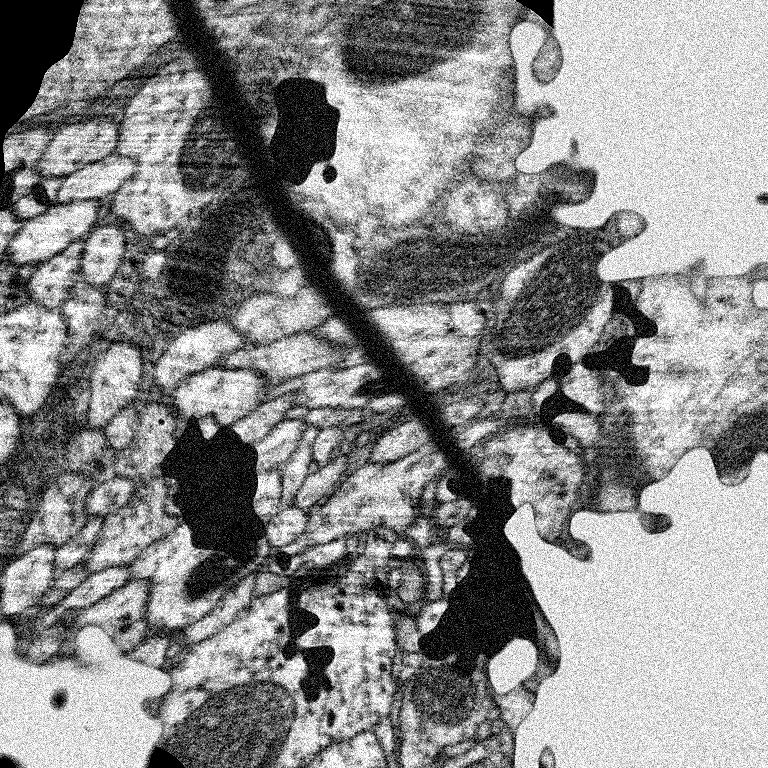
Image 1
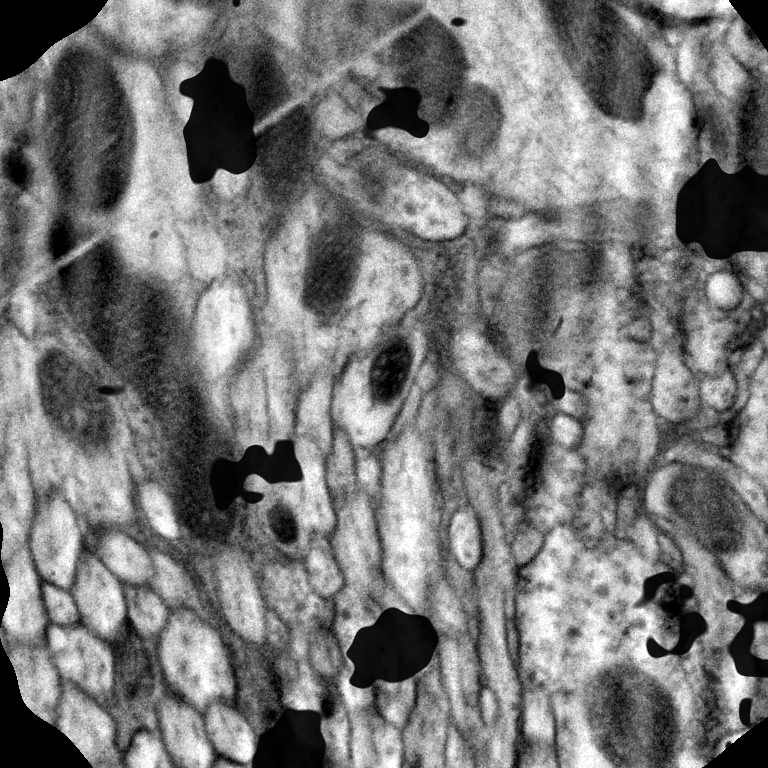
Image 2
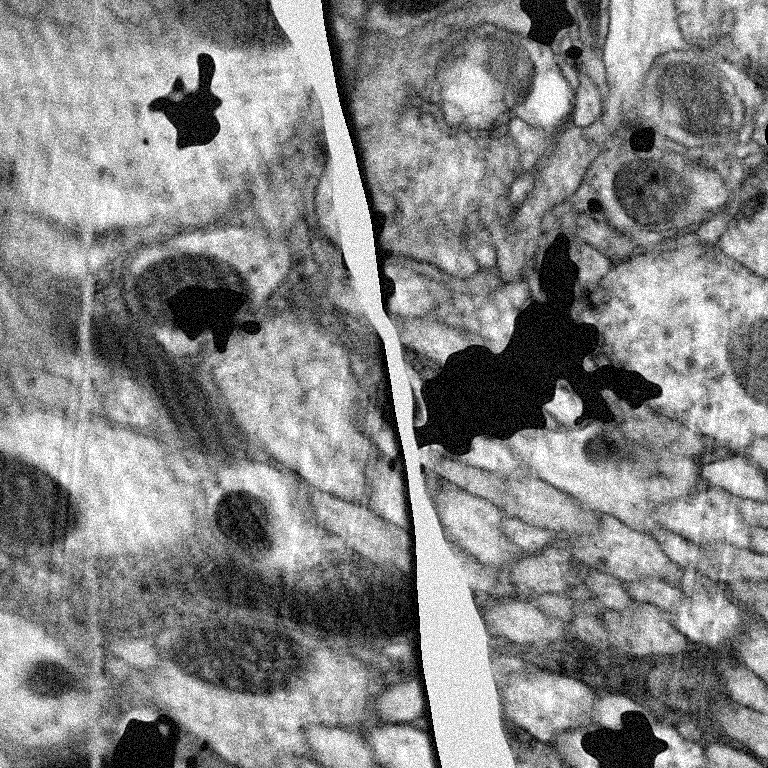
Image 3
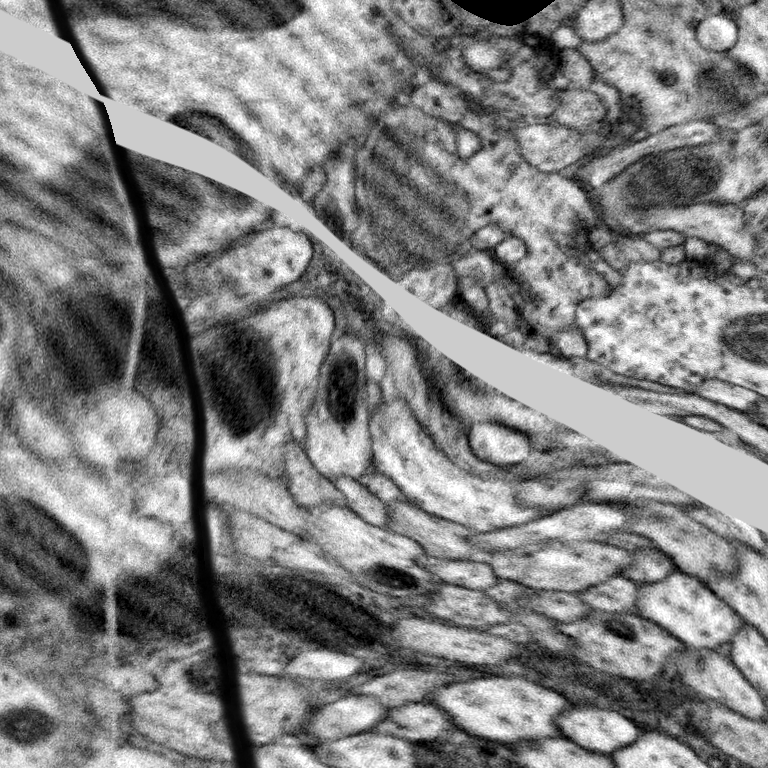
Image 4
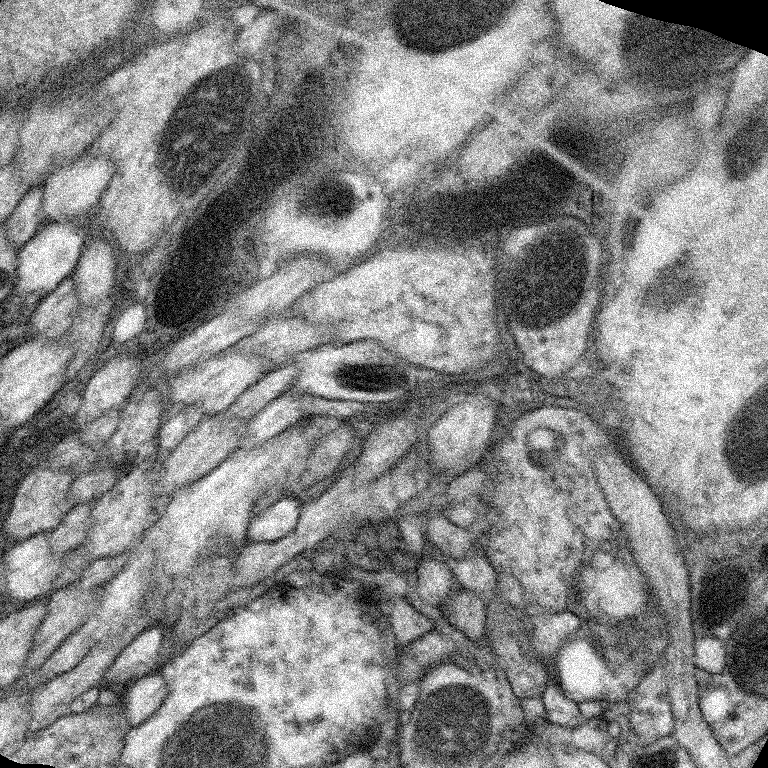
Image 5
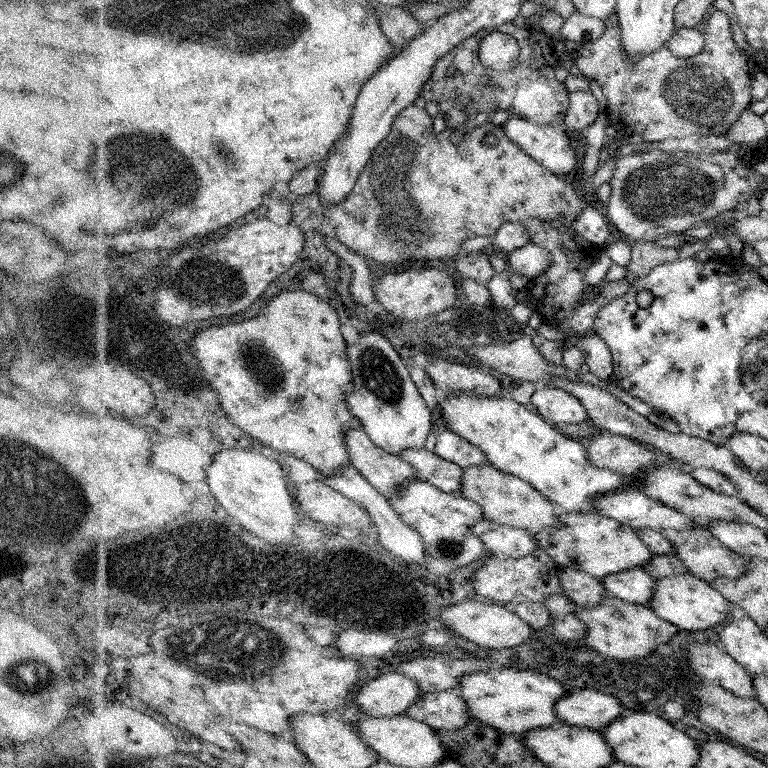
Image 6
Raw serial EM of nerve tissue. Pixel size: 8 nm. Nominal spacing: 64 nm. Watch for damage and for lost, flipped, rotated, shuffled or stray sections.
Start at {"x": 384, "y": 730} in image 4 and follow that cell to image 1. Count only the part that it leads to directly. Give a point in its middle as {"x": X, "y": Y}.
{"x": 53, "y": 279}

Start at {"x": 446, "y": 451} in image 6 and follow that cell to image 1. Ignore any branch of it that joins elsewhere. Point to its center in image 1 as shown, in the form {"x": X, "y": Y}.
{"x": 272, "y": 451}

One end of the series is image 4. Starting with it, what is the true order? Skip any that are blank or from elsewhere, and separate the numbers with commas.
4, 2, 6, 5, 3, 1

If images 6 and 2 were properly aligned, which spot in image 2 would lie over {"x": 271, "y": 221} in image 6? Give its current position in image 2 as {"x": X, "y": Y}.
{"x": 454, "y": 199}

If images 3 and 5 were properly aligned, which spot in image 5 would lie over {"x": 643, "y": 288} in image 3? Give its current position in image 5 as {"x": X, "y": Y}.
{"x": 360, "y": 660}

